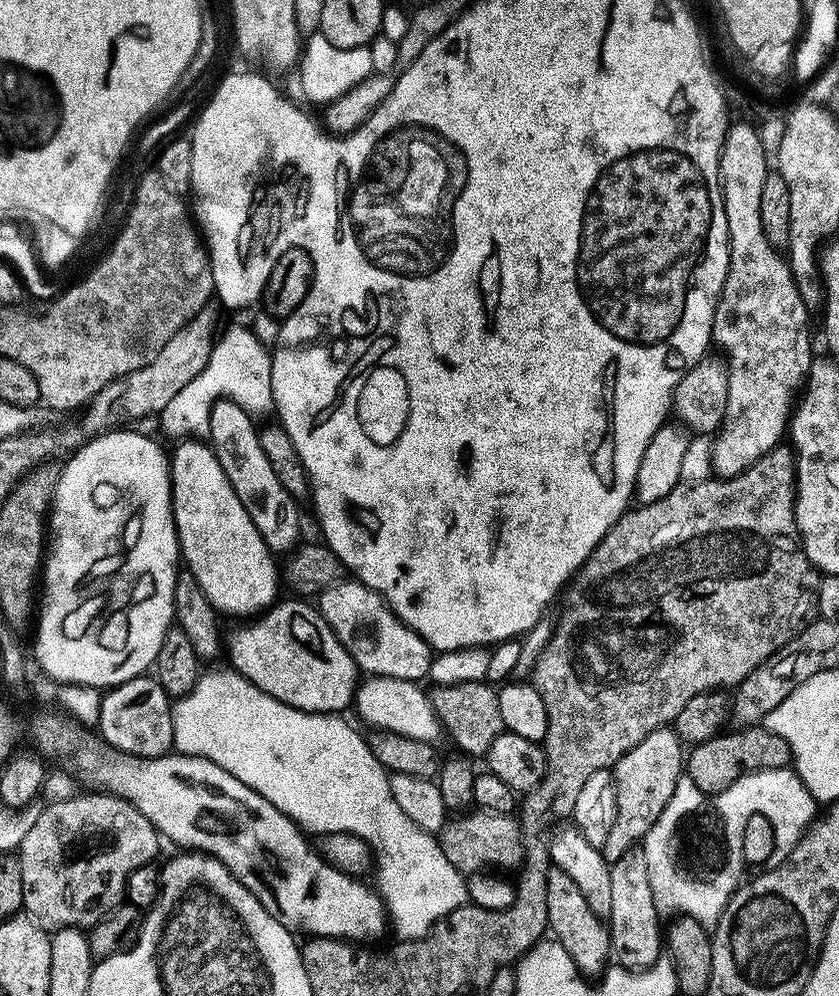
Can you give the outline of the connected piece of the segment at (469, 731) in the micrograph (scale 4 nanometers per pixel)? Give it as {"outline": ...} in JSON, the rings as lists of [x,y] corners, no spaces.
{"outline":[[[483,682],[463,683],[456,687],[437,687],[431,693],[432,706],[445,733],[454,740],[463,755],[476,759],[487,757],[490,746],[506,730],[502,720],[499,693]]]}

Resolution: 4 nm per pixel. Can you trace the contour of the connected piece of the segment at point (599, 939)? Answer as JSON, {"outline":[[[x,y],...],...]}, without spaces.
{"outline":[[[553,867],[548,876],[548,926],[551,935],[567,950],[577,968],[588,973],[595,968],[604,970],[609,967],[613,959],[609,925],[598,914],[594,914],[585,895],[578,890],[577,883],[569,874],[557,867]]]}

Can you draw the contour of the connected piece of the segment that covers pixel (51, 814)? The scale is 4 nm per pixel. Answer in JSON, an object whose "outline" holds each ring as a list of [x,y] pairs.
{"outline":[[[111,794],[76,795],[69,795],[67,800],[56,800],[44,813],[41,811],[34,822],[34,830],[26,834],[18,849],[22,879],[26,885],[24,912],[49,934],[55,934],[62,928],[96,928],[98,922],[122,907],[131,876],[149,867],[162,845],[162,837],[150,818],[146,818],[146,814],[139,812],[128,800]]]}

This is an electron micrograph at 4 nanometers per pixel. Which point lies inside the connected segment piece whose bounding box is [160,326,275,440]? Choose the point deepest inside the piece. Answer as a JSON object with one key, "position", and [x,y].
{"position":[240,369]}

